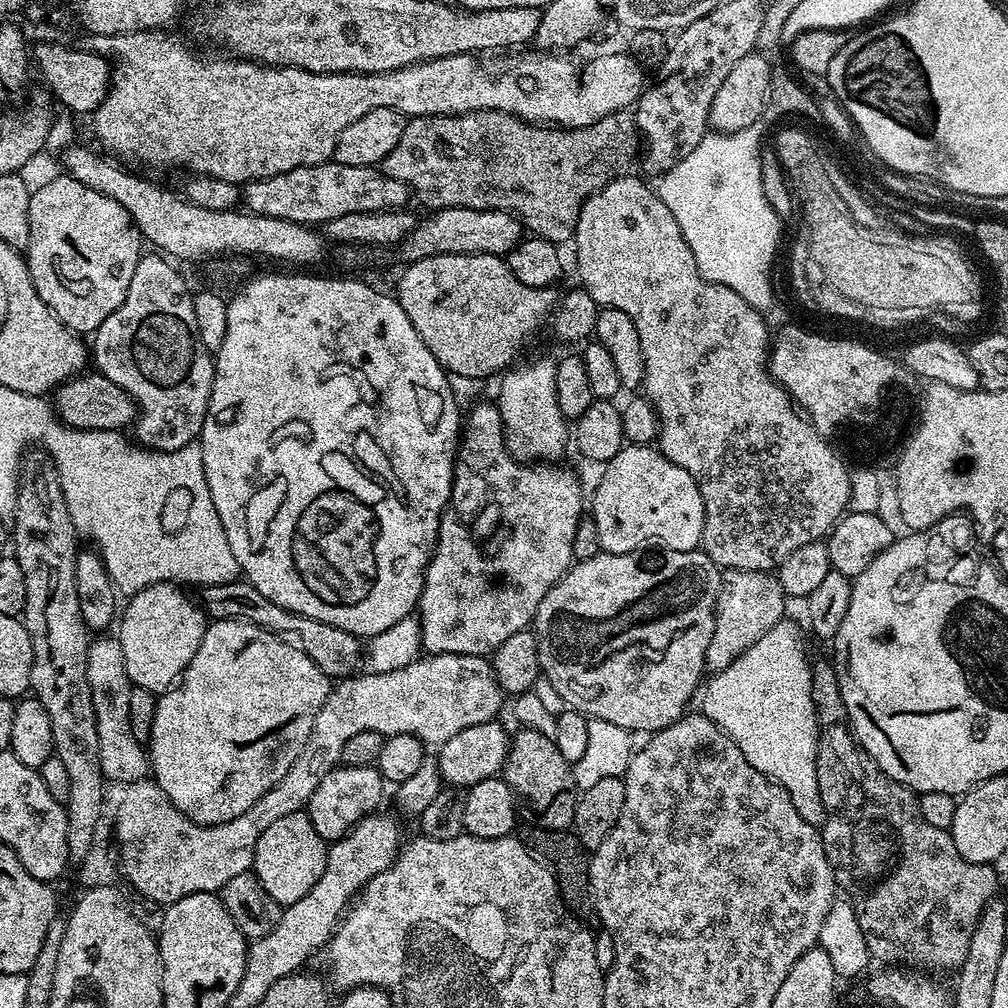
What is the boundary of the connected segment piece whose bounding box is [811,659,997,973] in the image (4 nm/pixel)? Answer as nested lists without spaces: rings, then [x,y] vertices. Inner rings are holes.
[[[824,660],[811,665],[812,697],[820,727],[816,769],[824,810],[830,817],[822,825],[824,849],[837,885],[848,891],[847,899],[854,914],[858,914],[858,926],[862,926],[873,961],[881,960],[884,966],[903,966],[908,970],[931,970],[933,973],[948,972],[951,968],[959,970],[962,962],[966,962],[966,950],[970,950],[970,938],[974,938],[974,926],[978,926],[982,910],[997,895],[997,869],[990,864],[966,862],[966,858],[958,854],[958,846],[954,846],[951,831],[930,826],[916,808],[917,797],[904,785],[890,779],[871,760],[868,751],[852,734],[835,667]],[[896,811],[900,811],[900,837],[897,840],[871,840],[872,832],[880,828],[880,816]]]

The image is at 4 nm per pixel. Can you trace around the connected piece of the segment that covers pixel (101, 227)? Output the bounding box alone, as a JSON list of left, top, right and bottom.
[26,174,142,334]

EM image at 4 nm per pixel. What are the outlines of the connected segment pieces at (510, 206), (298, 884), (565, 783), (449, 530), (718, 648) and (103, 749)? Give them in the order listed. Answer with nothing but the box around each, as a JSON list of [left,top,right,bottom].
[[382,110,642,246],[252,811,329,906],[502,728,578,831],[418,403,586,657],[707,569,786,673],[86,634,150,786]]

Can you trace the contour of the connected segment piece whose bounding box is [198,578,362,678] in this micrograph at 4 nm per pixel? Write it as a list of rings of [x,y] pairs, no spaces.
[[[243,578],[234,579],[229,584],[210,584],[201,592],[204,593],[198,596],[199,603],[212,620],[245,620],[273,632],[282,638],[282,642],[290,642],[290,646],[302,650],[302,654],[330,678],[347,678],[357,671],[356,659],[362,656],[361,637],[338,630],[338,626],[299,616],[282,606],[274,606],[270,598],[258,594],[256,587]]]

